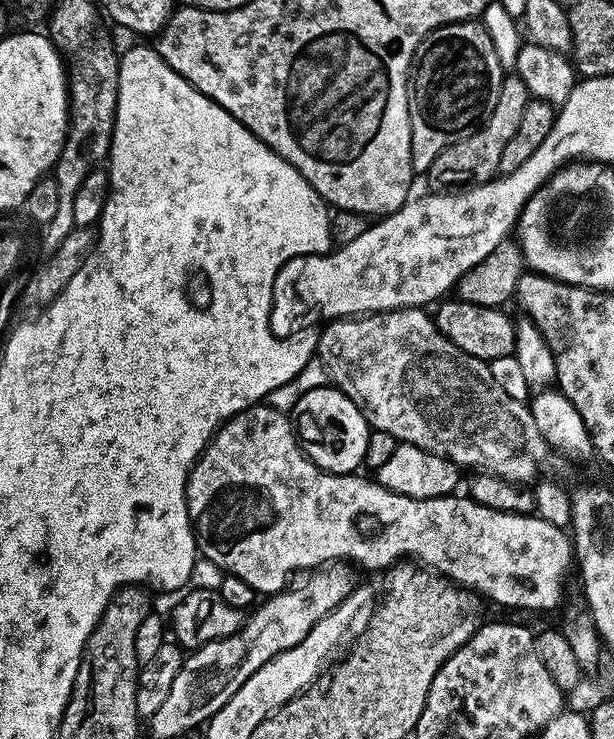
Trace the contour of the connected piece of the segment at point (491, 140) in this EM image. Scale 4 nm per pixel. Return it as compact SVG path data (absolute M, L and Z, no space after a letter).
M515 74L505 75L498 94L498 102L492 107L492 113L488 115L487 120L475 132L468 133L446 150L442 150L438 158L434 158L434 162L428 167L426 179L432 183L432 186L452 190L457 186L486 183L495 177L500 172L502 149L506 147L506 142L510 142L511 136L517 132L529 99L526 86L520 81L520 77Z

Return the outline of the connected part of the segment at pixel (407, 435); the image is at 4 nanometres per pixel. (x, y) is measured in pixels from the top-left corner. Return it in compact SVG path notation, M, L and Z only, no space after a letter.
M396 308L394 311L374 312L364 317L341 318L327 323L327 327L320 332L317 355L320 363L325 367L331 383L360 405L360 412L367 418L369 427L374 430L386 430L388 434L394 435L398 442L416 445L427 452L444 456L457 467L486 467L496 476L504 477L508 481L531 483L537 477L536 470L543 462L545 454L548 454L544 435L538 430L531 407L525 401L511 398L510 394L506 393L506 390L495 381L487 361L474 358L473 355L466 354L464 350L454 346L437 330L433 317L426 313L427 311L421 308Z

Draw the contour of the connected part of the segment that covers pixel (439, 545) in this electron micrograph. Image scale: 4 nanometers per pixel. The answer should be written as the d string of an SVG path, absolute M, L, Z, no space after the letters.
M268 402L253 404L251 408L231 416L228 421L216 429L216 435L209 440L208 447L201 452L199 460L193 464L192 470L188 474L184 493L188 503L188 516L192 519L192 531L196 534L196 547L199 555L203 559L214 562L227 575L242 578L242 582L249 584L258 594L283 592L289 583L288 572L304 574L309 570L315 570L333 562L351 562L356 566L361 564L364 568L387 570L405 558L415 558L425 569L448 577L451 583L458 584L462 588L475 590L481 597L489 596L494 603L501 604L504 608L529 608L532 612L544 612L547 608L554 607L556 602L563 598L564 579L567 578L568 571L571 568L573 571L574 568L574 545L571 535L565 529L544 521L537 514L503 512L494 510L490 506L482 506L478 502L474 502L472 497L467 494L422 498L421 500L410 498L392 492L389 488L384 488L376 483L375 479L368 477L367 480L366 477L360 475L324 472L313 460L308 459L304 449L300 447L300 441L296 439L296 430L292 426L291 419L285 413L278 411Z

